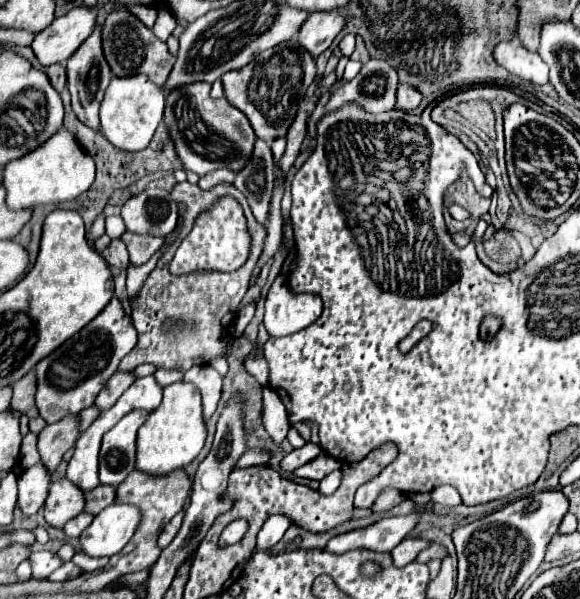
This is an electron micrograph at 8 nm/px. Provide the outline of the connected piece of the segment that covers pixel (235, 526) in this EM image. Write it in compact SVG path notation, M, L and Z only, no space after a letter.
M241 518L241 520L233 520L219 536L219 548L225 548L225 546L231 546L231 544L237 544L241 542L241 538L245 536L247 532L247 522Z

